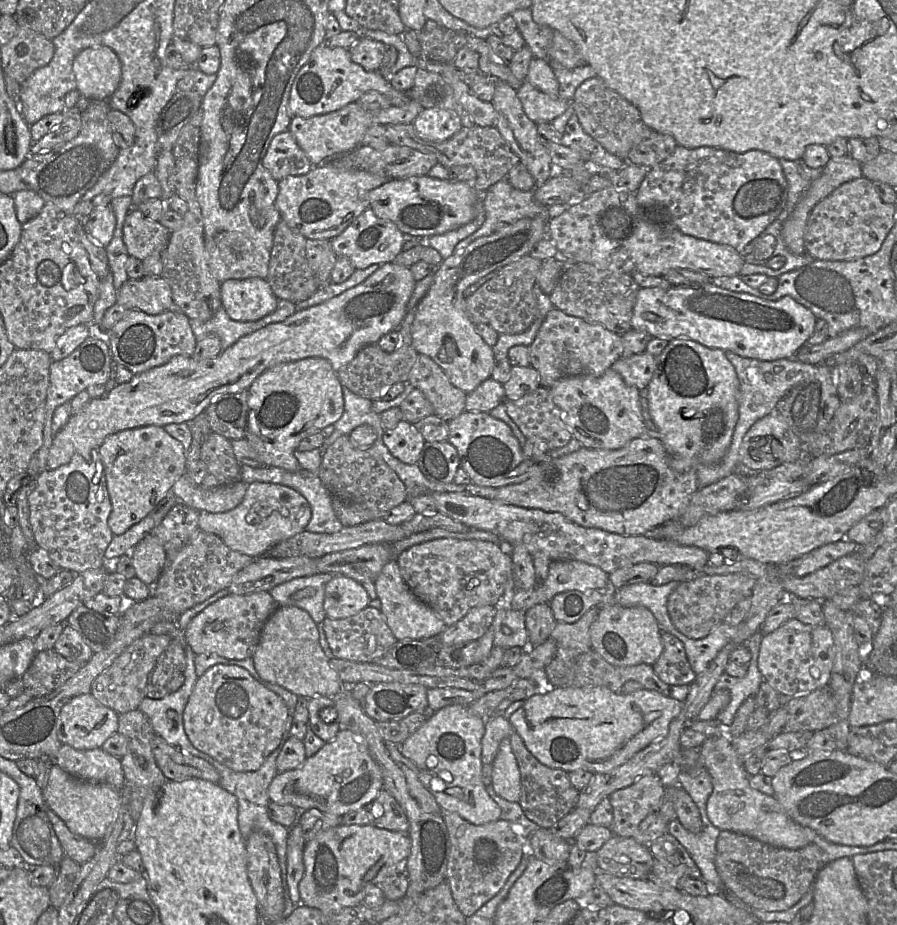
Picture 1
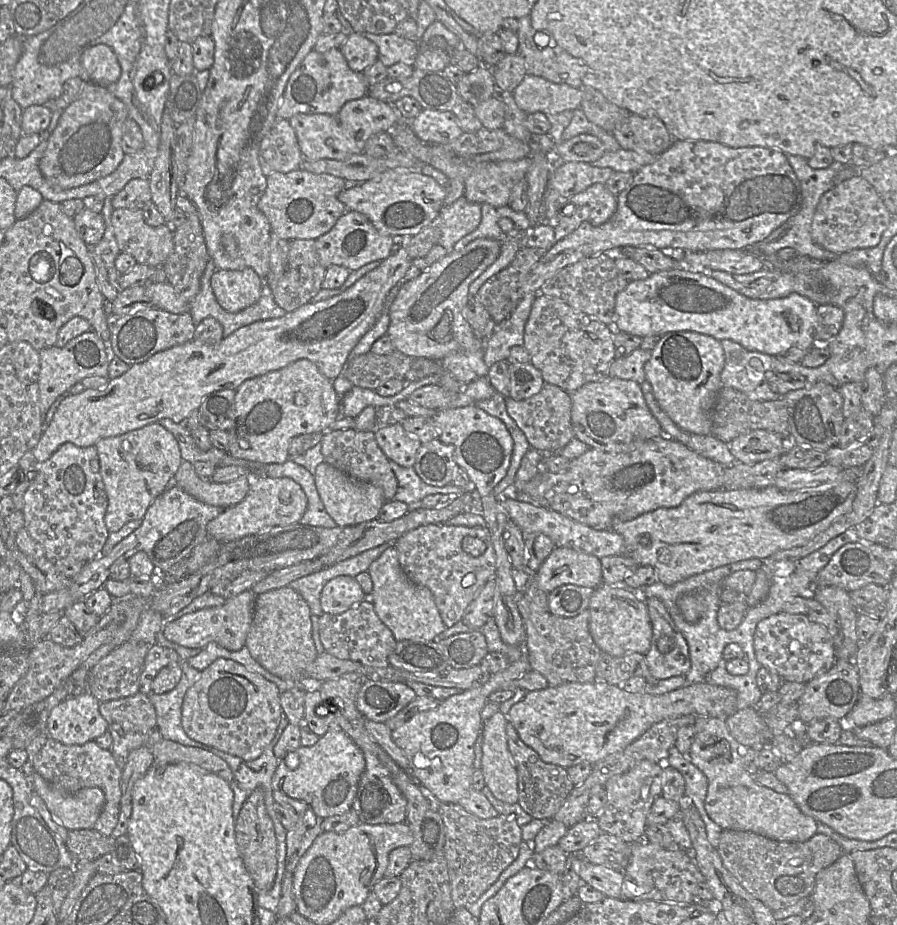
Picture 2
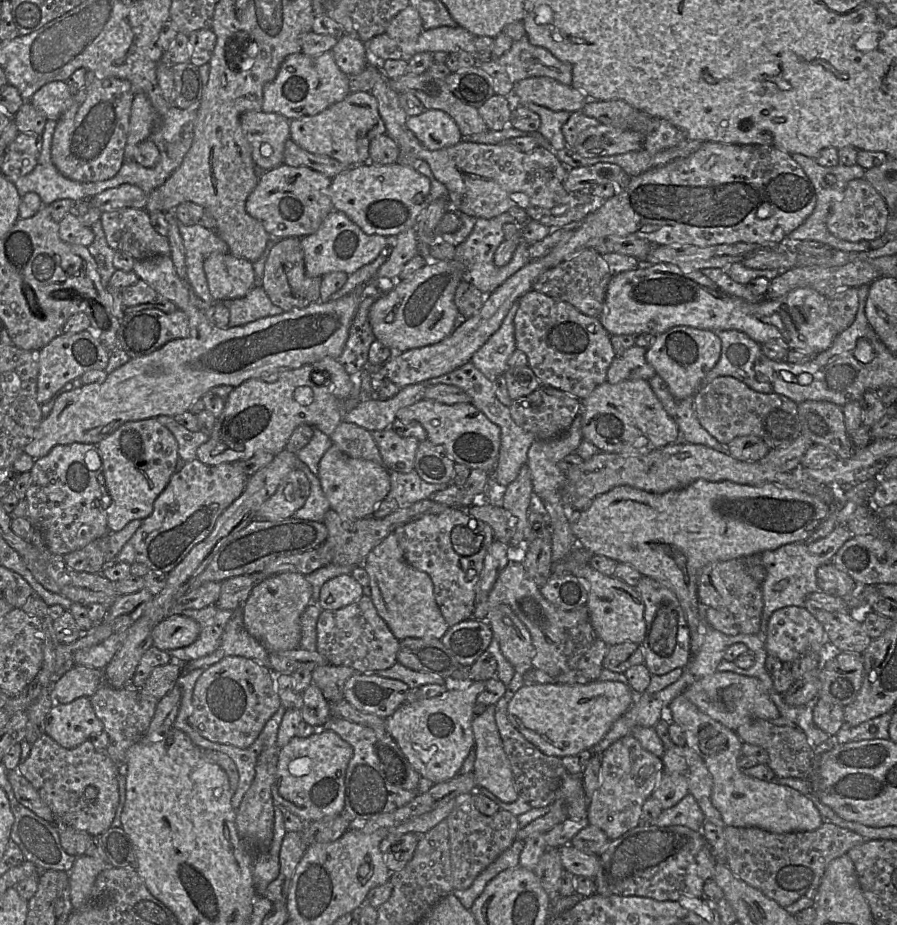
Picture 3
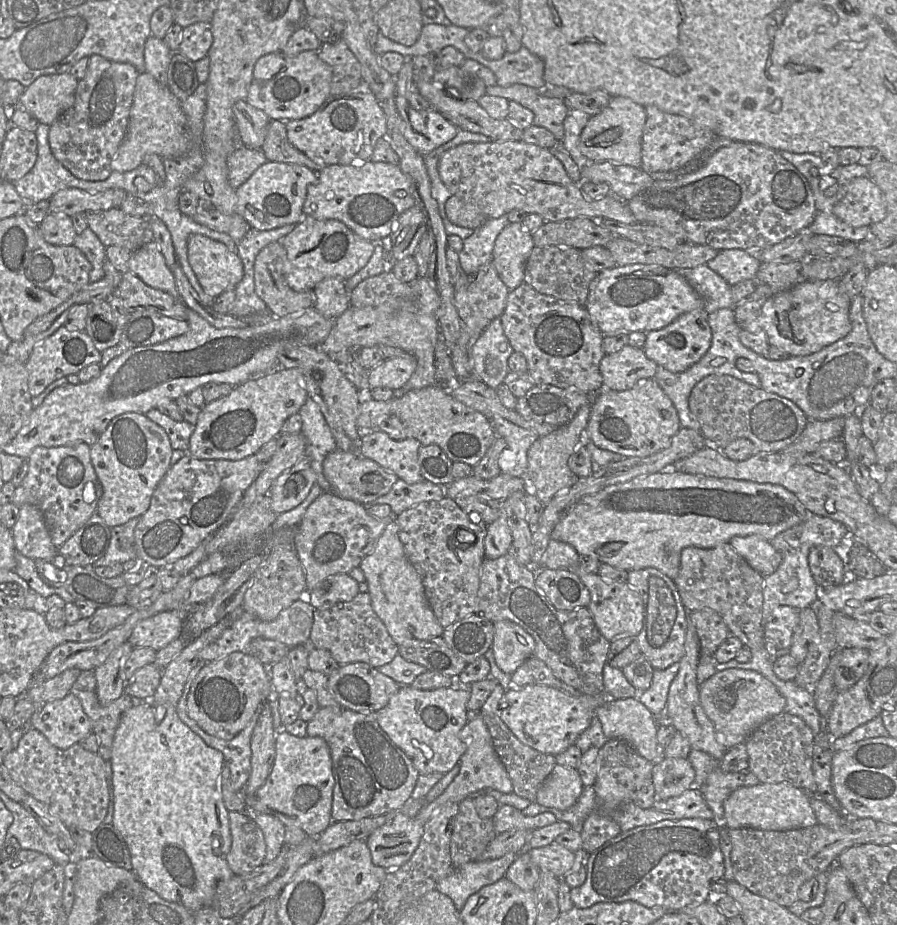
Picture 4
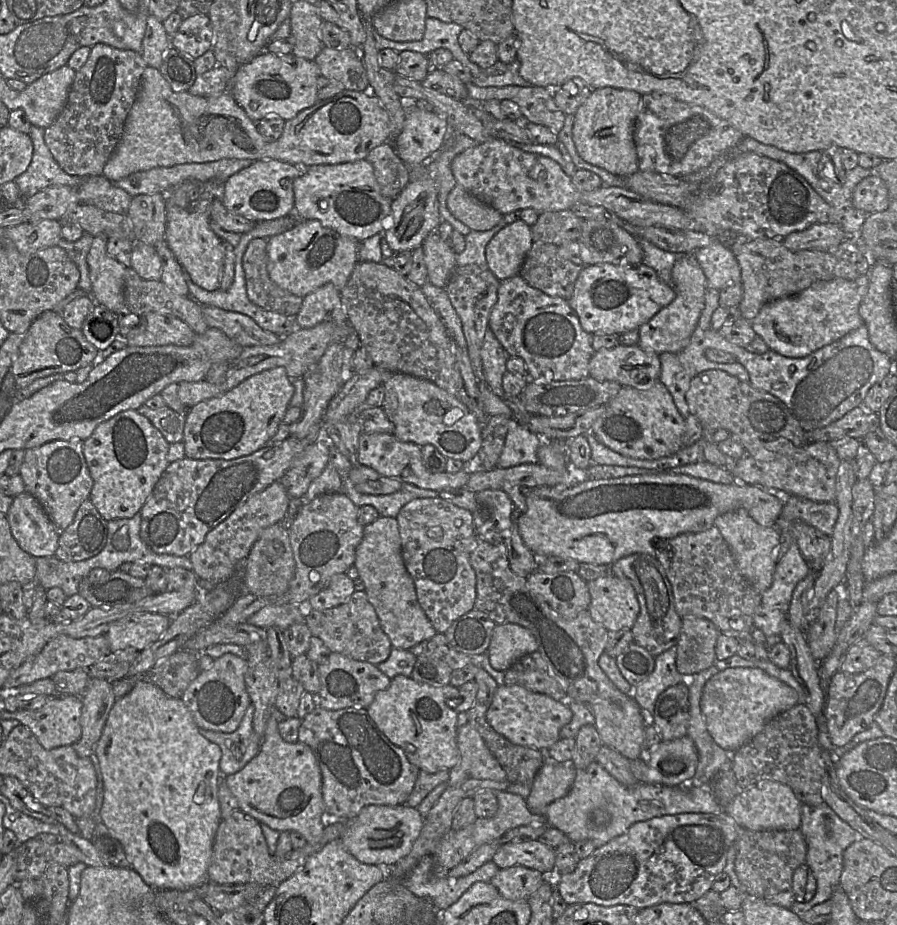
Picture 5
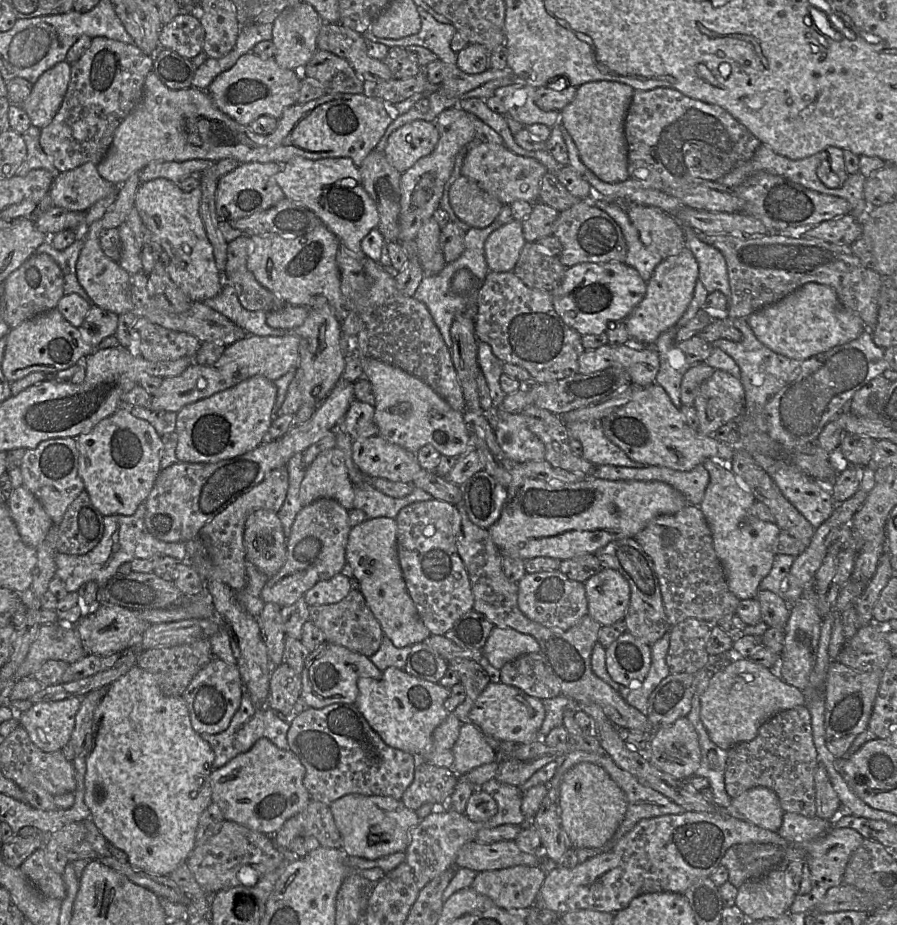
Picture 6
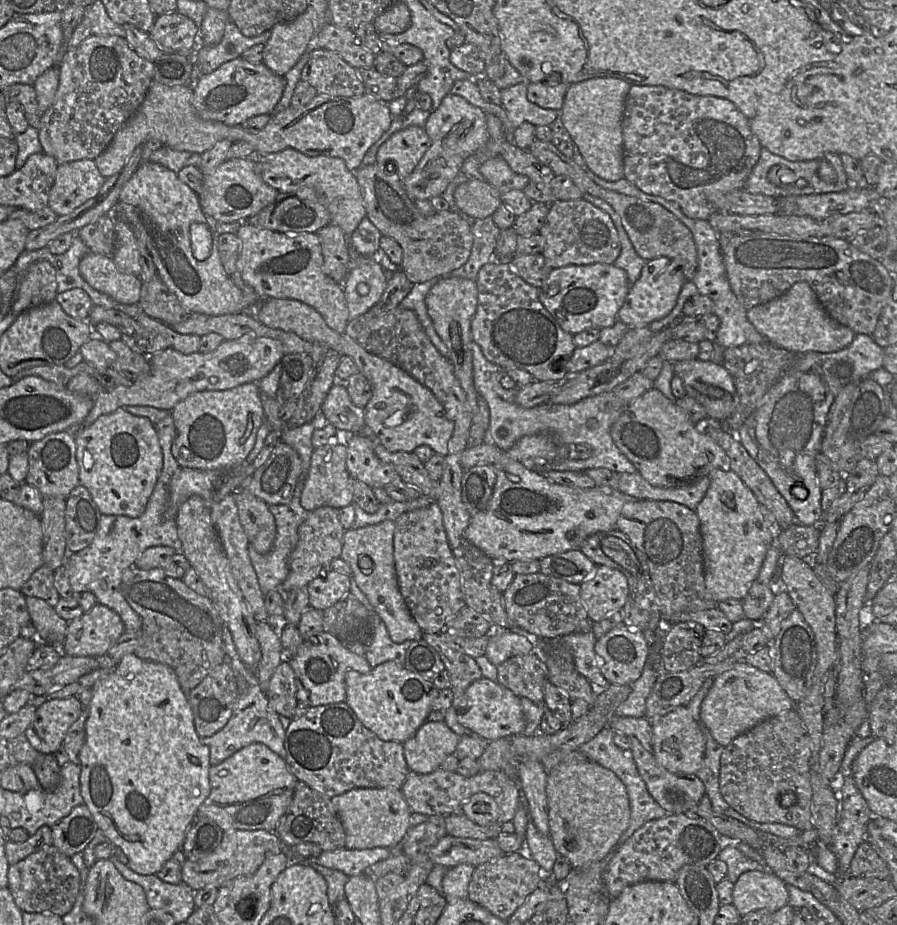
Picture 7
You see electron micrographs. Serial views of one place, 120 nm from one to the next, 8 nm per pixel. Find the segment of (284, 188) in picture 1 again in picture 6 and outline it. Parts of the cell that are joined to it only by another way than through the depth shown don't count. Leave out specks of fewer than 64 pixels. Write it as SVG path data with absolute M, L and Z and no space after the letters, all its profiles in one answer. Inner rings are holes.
M248 162L237 166L217 180L216 212L220 220L232 221L247 218L277 204L285 194L275 176L282 169L277 162Z

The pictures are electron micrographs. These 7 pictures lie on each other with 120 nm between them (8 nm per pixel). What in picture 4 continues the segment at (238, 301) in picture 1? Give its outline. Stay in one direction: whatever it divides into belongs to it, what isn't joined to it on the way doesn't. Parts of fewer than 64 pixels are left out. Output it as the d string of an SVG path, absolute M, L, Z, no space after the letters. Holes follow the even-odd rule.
M193 234L188 238L187 257L201 287L213 298L218 297L225 290L235 289L243 278L243 263L237 253L207 236Z

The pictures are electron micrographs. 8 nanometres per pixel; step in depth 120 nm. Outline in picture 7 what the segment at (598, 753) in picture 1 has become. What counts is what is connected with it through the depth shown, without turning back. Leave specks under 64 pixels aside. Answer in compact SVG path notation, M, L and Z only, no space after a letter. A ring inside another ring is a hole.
M738 662L714 677L713 685L701 705L701 720L715 741L726 747L762 721L795 709L795 706L772 672L766 673L745 662ZM484 677L474 681L467 688L456 711L456 718L459 724L487 741L523 735L526 727L520 698L497 681Z

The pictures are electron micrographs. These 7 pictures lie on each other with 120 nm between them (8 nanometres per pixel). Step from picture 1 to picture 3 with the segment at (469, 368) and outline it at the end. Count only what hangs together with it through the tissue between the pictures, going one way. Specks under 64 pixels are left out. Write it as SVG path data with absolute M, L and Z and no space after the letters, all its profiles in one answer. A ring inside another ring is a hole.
M429 260L412 277L396 280L393 286L382 294L369 310L369 322L375 339L393 352L404 352L437 344L449 336L455 327L467 318L461 316L454 302L455 291L463 280L464 266L455 260Z

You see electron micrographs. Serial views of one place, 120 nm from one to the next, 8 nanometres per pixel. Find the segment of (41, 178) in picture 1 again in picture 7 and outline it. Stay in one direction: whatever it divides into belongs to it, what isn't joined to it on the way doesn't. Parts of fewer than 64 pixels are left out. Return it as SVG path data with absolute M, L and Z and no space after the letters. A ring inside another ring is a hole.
M91 34L78 46L67 50L59 68L59 85L54 100L41 119L39 140L43 152L53 157L58 165L81 159L95 159L144 101L154 80L154 62L140 57L125 38Z

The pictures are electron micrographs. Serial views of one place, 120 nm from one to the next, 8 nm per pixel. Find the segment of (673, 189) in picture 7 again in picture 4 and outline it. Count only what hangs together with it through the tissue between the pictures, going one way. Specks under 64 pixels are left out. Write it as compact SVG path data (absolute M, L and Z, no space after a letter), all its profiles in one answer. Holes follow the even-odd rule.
M654 105L646 106L645 112L641 169L647 173L667 172L682 168L719 137L709 129L697 127L684 116L666 113Z

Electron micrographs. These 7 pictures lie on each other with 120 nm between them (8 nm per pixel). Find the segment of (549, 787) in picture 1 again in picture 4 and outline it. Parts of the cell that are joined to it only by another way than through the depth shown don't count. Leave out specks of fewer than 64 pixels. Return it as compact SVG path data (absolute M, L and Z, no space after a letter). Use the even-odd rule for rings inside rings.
M497 682L494 690L479 710L492 738L492 743L496 754L505 766L505 769L512 782L513 792L519 797L530 802L535 802L536 795L546 778L557 764L554 755L541 753L520 742L510 731L500 717L501 700L505 694L505 689Z

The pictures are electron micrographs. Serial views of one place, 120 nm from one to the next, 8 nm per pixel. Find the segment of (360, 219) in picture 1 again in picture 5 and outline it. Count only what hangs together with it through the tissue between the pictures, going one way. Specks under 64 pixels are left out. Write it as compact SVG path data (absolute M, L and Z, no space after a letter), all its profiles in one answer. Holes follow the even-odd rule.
M304 220L292 229L268 238L268 274L280 288L303 298L327 283L341 291L359 261L359 248L359 241L324 227L320 221Z

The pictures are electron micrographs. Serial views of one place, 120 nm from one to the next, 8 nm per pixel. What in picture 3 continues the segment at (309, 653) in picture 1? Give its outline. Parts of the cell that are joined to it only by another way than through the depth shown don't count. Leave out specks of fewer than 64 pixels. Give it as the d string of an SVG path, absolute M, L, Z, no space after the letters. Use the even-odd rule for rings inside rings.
M280 573L266 577L251 591L241 607L244 627L268 651L298 649L301 640L301 616L312 597L312 585L300 573Z

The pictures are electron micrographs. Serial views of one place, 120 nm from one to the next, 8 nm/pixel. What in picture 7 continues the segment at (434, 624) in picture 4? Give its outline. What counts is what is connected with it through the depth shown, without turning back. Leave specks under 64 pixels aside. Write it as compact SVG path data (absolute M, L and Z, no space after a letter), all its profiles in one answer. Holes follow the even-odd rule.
M385 520L375 525L345 531L341 558L352 570L360 590L385 623L394 643L422 640L423 631L412 617L400 592L394 560L394 521Z

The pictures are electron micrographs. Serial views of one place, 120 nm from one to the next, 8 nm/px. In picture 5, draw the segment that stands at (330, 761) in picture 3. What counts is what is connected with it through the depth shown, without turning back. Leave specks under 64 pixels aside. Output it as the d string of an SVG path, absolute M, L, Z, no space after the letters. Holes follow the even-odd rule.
M271 714L258 754L238 772L226 775L225 780L237 798L240 810L276 831L298 832L308 844L315 844L321 839L325 827L329 825L322 796L321 770L311 748L301 742L288 743L284 741L277 726L277 720Z

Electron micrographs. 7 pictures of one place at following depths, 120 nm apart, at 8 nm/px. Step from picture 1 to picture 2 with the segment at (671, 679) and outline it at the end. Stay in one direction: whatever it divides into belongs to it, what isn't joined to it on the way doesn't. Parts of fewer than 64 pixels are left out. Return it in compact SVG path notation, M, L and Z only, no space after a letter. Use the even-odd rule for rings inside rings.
M651 597L645 603L652 625L651 646L645 654L651 675L659 680L686 676L691 665L686 639L661 600Z

